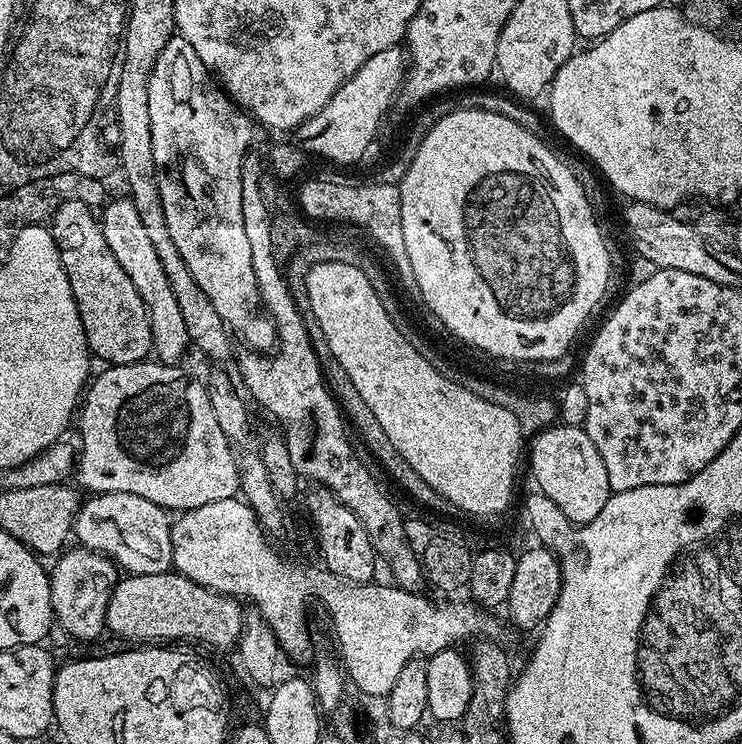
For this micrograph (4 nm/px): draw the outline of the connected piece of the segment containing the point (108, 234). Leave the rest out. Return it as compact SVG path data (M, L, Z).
M122 196L105 203L101 211L100 221L103 237L114 254L114 259L122 270L126 270L130 282L142 294L142 302L150 318L150 334L152 335L152 352L161 364L176 364L179 356L190 348L186 321L182 319L182 310L174 299L174 290L170 290L170 278L166 278L166 270L162 270L161 259L147 235L146 226L139 220L138 210L135 209L131 197Z

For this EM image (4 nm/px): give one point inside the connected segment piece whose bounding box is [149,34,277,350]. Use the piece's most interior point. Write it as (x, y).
(201, 135)

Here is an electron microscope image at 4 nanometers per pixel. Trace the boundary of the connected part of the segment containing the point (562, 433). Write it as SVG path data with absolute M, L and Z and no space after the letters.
M553 426L531 441L532 444L532 476L536 479L539 491L566 518L577 526L594 522L598 518L602 506L612 497L610 478L606 478L606 465L598 450L594 450L594 442L584 433L580 426Z

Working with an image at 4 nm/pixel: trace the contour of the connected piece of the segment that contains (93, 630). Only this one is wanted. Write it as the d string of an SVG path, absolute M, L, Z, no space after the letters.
M75 547L61 551L55 557L56 565L50 568L48 585L52 595L52 615L55 623L64 628L73 641L96 640L106 632L106 610L116 588L118 568L101 552Z

